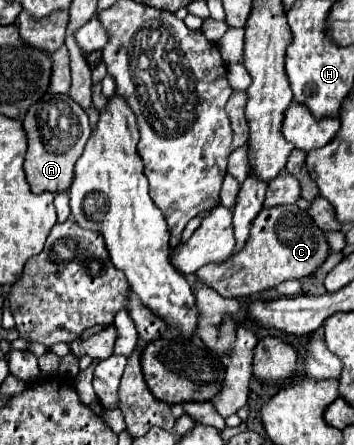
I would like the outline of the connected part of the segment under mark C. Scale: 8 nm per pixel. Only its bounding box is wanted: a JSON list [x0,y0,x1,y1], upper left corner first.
[195,205,331,297]

